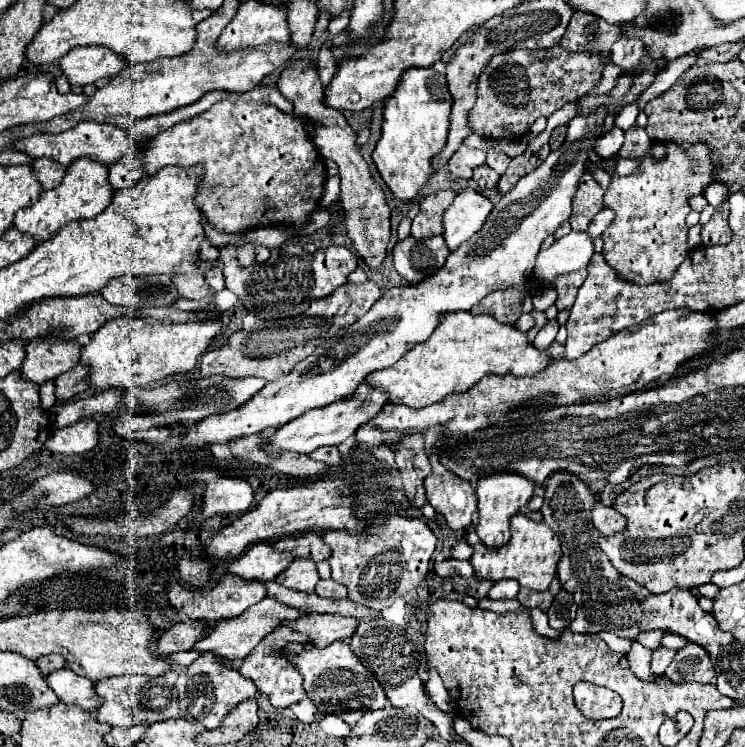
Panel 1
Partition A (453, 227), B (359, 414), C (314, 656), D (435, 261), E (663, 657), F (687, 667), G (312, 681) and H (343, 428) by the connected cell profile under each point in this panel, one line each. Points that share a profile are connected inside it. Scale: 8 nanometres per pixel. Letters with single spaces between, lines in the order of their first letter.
A
B H
C G
D
E
F

